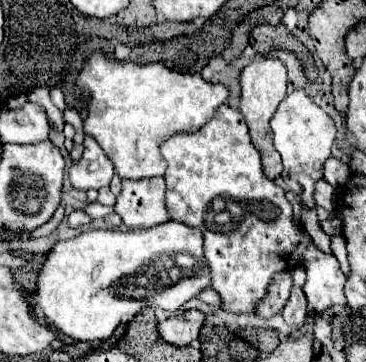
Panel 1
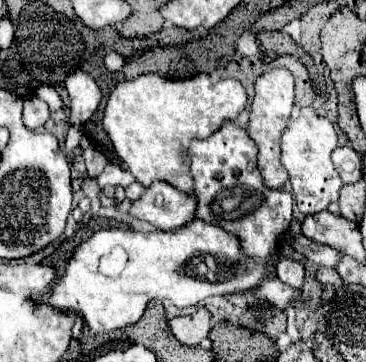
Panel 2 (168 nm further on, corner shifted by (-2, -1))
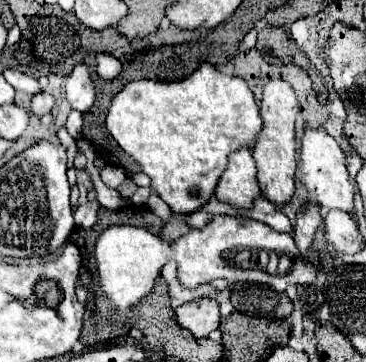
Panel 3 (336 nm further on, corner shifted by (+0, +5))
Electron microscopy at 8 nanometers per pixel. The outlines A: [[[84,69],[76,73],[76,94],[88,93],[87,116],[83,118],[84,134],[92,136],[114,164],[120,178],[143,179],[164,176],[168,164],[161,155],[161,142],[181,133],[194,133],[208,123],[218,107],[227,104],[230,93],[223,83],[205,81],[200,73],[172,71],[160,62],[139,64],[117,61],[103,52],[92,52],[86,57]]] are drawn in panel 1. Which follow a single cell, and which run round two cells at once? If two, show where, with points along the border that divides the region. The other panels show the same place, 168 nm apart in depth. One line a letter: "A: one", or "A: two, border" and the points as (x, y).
A: one

